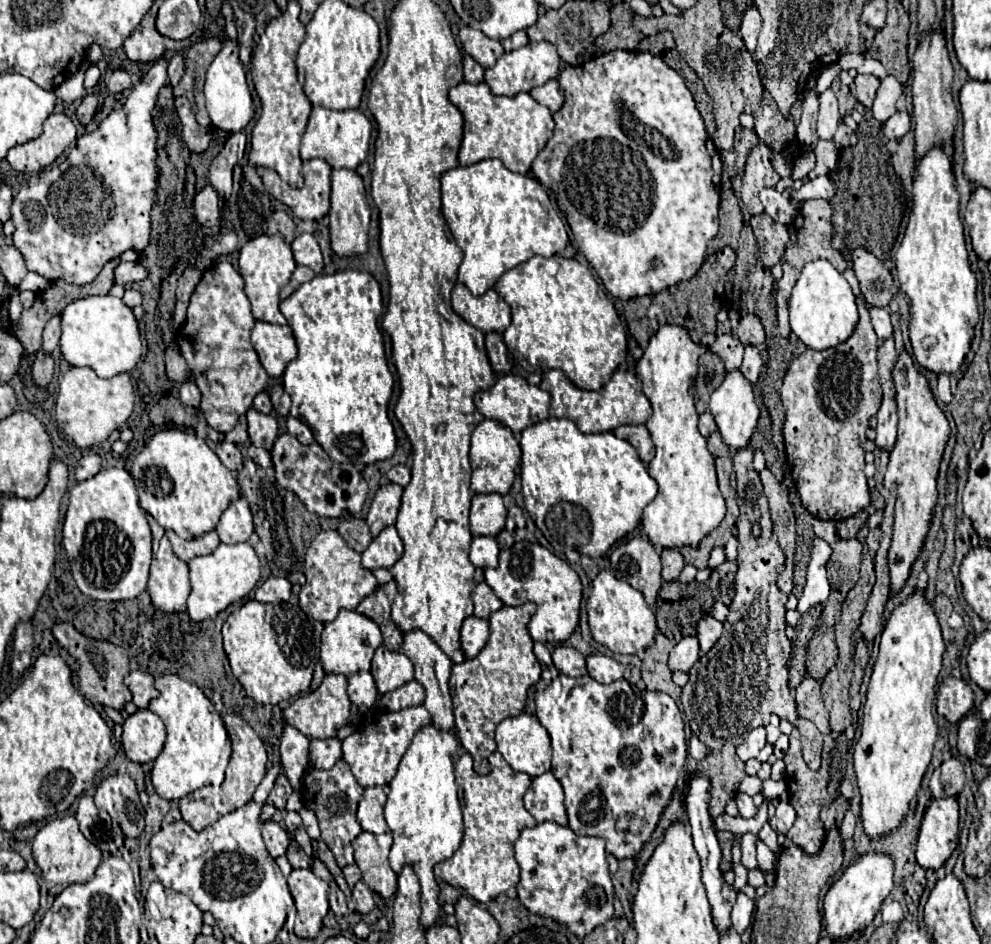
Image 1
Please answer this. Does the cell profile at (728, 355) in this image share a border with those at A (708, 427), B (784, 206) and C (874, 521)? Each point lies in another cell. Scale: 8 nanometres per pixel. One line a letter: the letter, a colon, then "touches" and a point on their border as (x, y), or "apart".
A: apart
B: apart
C: apart

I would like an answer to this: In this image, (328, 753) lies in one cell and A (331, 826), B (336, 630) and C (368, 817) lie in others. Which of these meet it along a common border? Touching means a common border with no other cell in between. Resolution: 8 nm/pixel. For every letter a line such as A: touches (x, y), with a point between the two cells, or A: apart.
A: touches (324, 769)
B: apart
C: apart

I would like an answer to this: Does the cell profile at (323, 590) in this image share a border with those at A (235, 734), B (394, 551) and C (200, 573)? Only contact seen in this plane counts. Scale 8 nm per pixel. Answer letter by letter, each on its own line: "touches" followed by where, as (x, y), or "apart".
A: apart
B: touches (361, 564)
C: apart

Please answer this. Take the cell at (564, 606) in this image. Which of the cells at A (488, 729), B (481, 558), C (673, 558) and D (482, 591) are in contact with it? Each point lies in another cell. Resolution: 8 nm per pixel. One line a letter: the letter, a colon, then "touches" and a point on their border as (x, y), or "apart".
A: touches (531, 616)
B: touches (498, 562)
C: apart
D: touches (494, 592)

